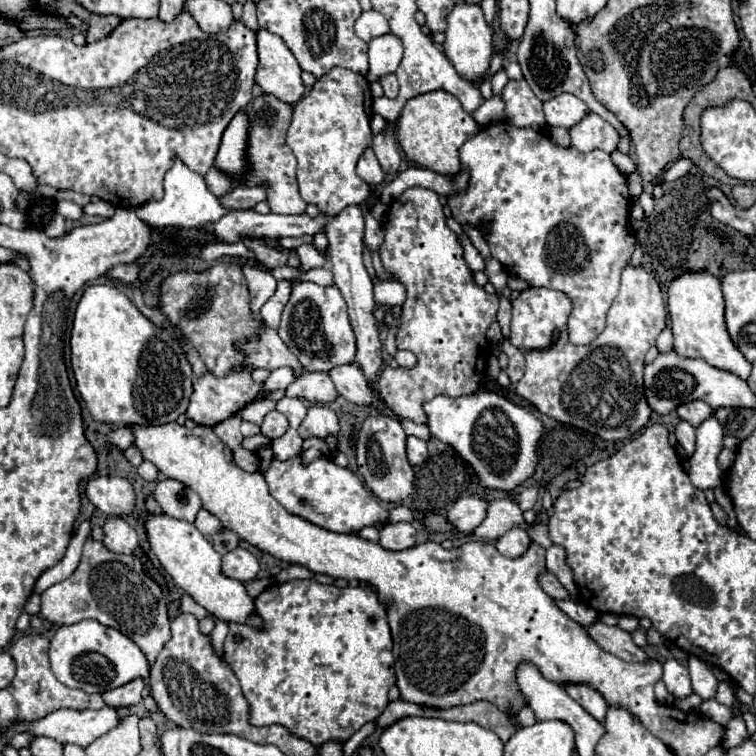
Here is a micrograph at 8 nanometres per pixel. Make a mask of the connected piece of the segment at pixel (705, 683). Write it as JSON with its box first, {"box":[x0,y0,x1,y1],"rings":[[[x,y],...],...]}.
{"box":[689,657,717,701],"rings":[[[689,657],[689,673],[693,683],[693,693],[697,693],[703,701],[709,701],[717,693],[717,677],[707,669],[707,665],[699,657]]]}

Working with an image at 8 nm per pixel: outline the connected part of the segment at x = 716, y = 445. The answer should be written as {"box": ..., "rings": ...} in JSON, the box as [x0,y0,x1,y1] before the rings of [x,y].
{"box":[689,417,723,491],"rings":[[[715,417],[697,427],[697,447],[689,457],[689,479],[693,487],[705,491],[723,485],[723,473],[717,457],[723,449],[723,429]]]}

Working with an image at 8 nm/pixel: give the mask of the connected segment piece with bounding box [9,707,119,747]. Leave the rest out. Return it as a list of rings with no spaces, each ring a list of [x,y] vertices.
[[[103,707],[99,711],[59,709],[33,723],[15,723],[9,727],[9,731],[11,733],[29,731],[35,735],[51,737],[59,743],[73,743],[73,745],[87,747],[97,737],[109,733],[109,729],[113,729],[113,725],[117,725],[117,721],[119,721],[119,715],[111,707]]]

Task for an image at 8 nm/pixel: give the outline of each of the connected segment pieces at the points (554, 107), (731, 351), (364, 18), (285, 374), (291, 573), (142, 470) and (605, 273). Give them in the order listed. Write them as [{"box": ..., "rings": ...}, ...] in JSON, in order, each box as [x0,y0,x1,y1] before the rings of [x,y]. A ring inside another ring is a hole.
[{"box":[543,93,589,129],"rings":[[[563,93],[547,103],[543,103],[543,111],[545,111],[545,119],[551,127],[565,127],[571,129],[573,125],[577,125],[577,121],[581,121],[585,115],[589,115],[589,107],[585,101],[581,101],[579,97],[573,97],[571,93]]]},{"box":[667,269,751,379],"rings":[[[699,269],[693,273],[681,273],[675,277],[667,291],[667,309],[675,339],[675,351],[683,357],[699,357],[709,365],[735,373],[741,379],[747,379],[751,373],[751,363],[739,353],[733,345],[723,317],[723,293],[719,279],[713,277],[707,269]]]},{"box":[355,9,391,43],"rings":[[[373,9],[371,11],[363,11],[361,17],[355,23],[355,35],[359,39],[363,39],[365,43],[369,43],[375,37],[387,35],[387,33],[391,33],[387,19],[381,13],[373,11]]]},{"box":[265,367,295,391],"rings":[[[289,367],[275,369],[275,371],[271,371],[269,379],[265,381],[265,391],[273,391],[273,389],[287,389],[293,381],[295,381],[295,377],[293,377],[293,369],[289,369]]]},{"box":[275,565,313,583],"rings":[[[289,565],[279,575],[275,575],[275,581],[285,583],[291,579],[311,579],[311,577],[313,577],[313,573],[309,569],[305,569],[303,565]]]},{"box":[139,461,159,481],"rings":[[[143,461],[143,463],[139,465],[139,475],[141,475],[145,481],[157,481],[159,469],[157,469],[151,461]]]},{"box":[447,121,637,345],"rings":[[[501,121],[501,123],[495,123],[495,125],[489,125],[489,127],[481,129],[475,137],[471,137],[459,149],[459,159],[461,159],[461,171],[465,171],[469,175],[469,183],[467,183],[465,191],[459,191],[459,193],[453,193],[453,195],[447,197],[447,203],[451,207],[453,217],[459,223],[469,223],[469,225],[477,225],[479,221],[489,221],[487,244],[491,255],[501,265],[505,265],[505,269],[509,269],[517,277],[525,279],[533,287],[549,287],[549,289],[557,289],[557,291],[567,293],[573,301],[573,311],[569,315],[569,341],[575,343],[575,345],[591,343],[605,329],[605,313],[611,307],[611,303],[613,303],[613,299],[619,291],[621,269],[627,265],[627,261],[631,259],[631,255],[637,247],[637,237],[629,229],[629,201],[631,199],[629,199],[629,189],[627,189],[627,177],[617,169],[617,165],[611,161],[611,155],[605,153],[605,151],[581,153],[573,147],[565,149],[565,147],[559,147],[557,143],[553,143],[545,133],[539,133],[535,129],[517,129],[517,127],[509,125],[507,121]]]}]

